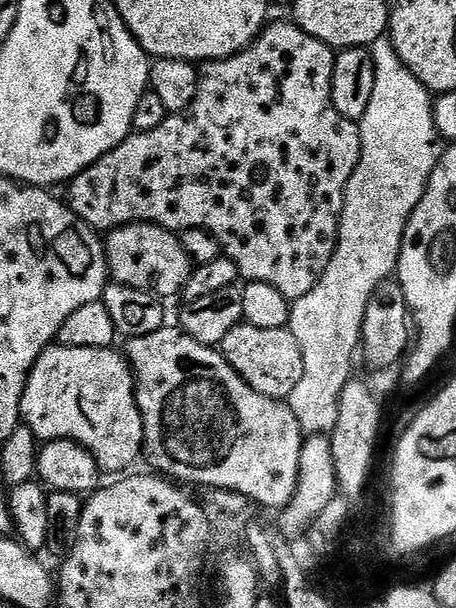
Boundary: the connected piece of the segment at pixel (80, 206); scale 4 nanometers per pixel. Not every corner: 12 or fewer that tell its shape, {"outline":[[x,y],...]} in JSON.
{"outline":[[270,21],[68,183],[98,232],[206,230],[290,300],[337,247],[361,127]]}

